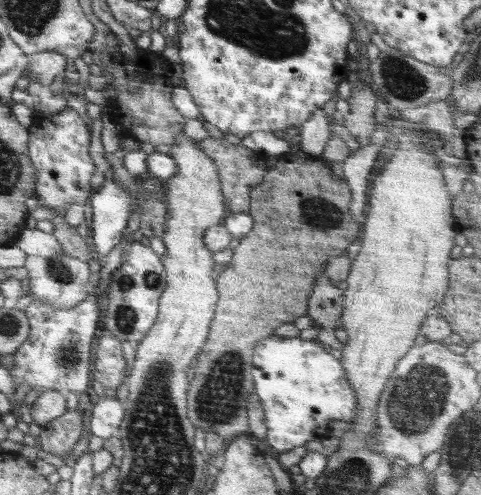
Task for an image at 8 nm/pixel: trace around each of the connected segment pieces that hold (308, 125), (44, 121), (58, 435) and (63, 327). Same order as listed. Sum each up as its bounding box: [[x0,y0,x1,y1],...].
[[300,109,331,155],[28,107,94,214],[40,411,82,459],[9,296,102,394]]

